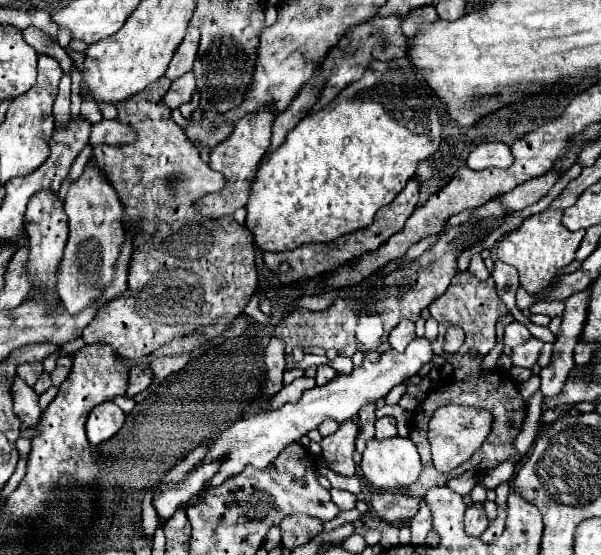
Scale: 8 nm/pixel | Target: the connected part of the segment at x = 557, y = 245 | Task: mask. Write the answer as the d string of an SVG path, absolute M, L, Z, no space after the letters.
M543 210L541 214L527 218L519 230L507 234L497 244L497 258L515 266L519 272L521 286L529 294L535 294L547 288L553 276L575 260L575 252L579 248L583 234L585 230L571 232L561 224L561 210Z

